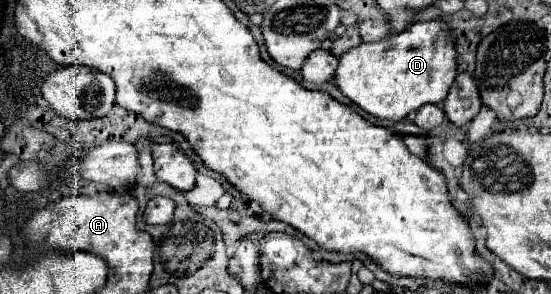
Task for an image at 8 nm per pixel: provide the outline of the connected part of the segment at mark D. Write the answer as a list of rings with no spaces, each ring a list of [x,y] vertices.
[[[430,19],[430,21],[418,21],[414,27],[408,27],[402,31],[402,35],[388,35],[382,41],[374,43],[362,43],[350,51],[346,51],[340,57],[340,65],[336,69],[336,85],[340,91],[354,101],[364,111],[380,117],[380,119],[392,119],[400,121],[408,117],[412,111],[418,111],[426,103],[442,103],[446,99],[448,89],[458,73],[456,63],[456,35],[448,27],[442,27],[442,19]]]

